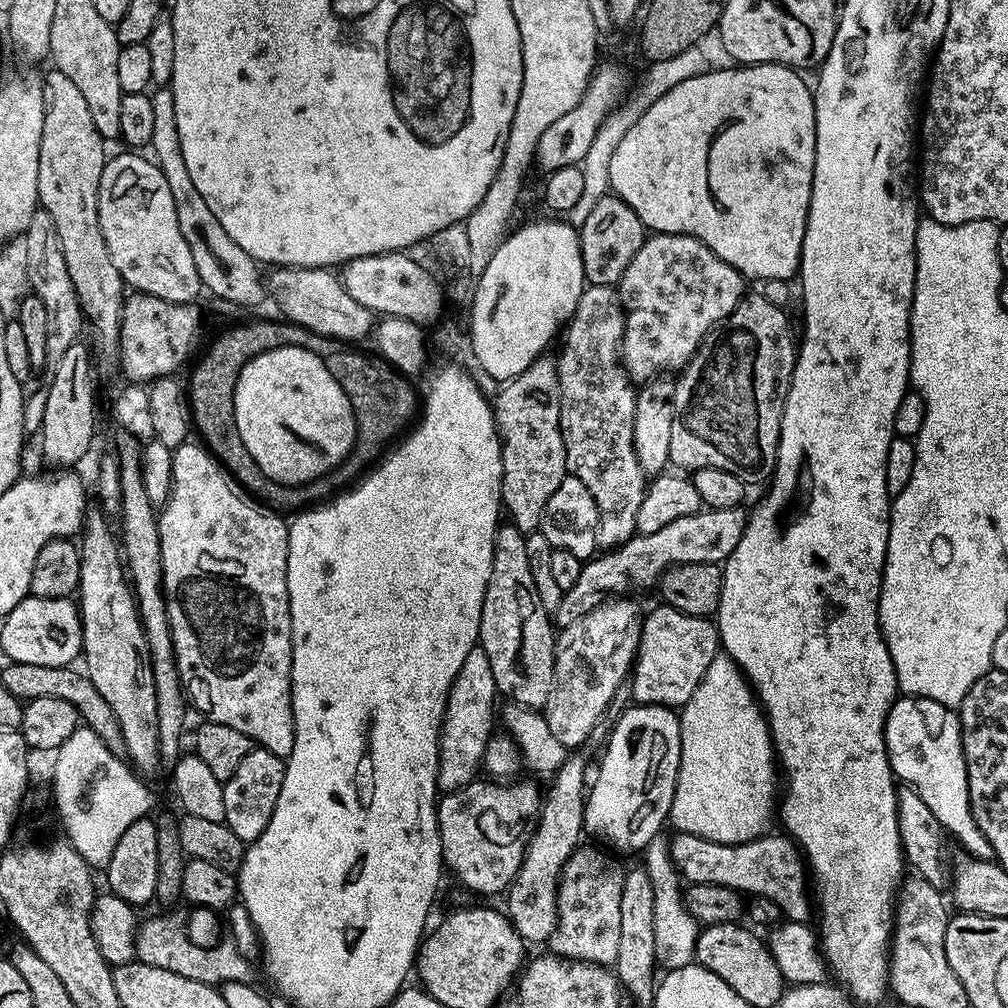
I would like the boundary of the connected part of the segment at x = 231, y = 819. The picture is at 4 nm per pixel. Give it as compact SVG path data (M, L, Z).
M254 746L250 754L242 758L242 763L238 765L238 770L234 770L232 777L223 781L222 802L226 802L224 823L242 841L254 841L268 828L274 806L278 806L278 794L282 794L285 763L285 757L270 754L270 750Z

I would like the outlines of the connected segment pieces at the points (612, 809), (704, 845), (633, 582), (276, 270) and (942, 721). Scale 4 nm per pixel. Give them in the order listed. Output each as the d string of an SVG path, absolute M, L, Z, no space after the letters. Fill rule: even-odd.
M636 704L616 720L608 736L608 749L600 760L596 781L591 781L590 791L584 801L584 830L590 837L597 836L609 849L621 848L636 852L644 848L660 832L672 811L680 762L680 717L671 708L657 704Z
M677 831L675 835L676 837L668 844L668 852L672 855L673 866L685 876L688 884L726 886L749 897L764 896L772 899L791 923L808 924L811 921L812 912L814 916L814 904L810 899L810 876L806 871L804 853L800 851L795 840L784 834L779 834L780 836L765 834L741 844L719 844L692 833Z
M743 507L709 508L693 516L676 518L654 534L631 536L626 543L597 555L581 567L578 582L559 597L561 600L556 612L554 608L555 623L565 628L570 626L570 622L578 622L582 614L590 614L590 610L609 598L632 594L635 588L655 589L661 576L674 564L720 564L728 559L734 546L738 546L746 525L748 512Z
M276 266L271 269L272 272L266 276L267 295L270 300L276 303L276 308L281 312L279 314L290 324L297 324L308 331L312 331L318 338L329 336L332 340L344 340L340 342L352 342L348 340L364 340L373 335L374 329L378 323L377 317L366 306L359 302L354 302L350 294L346 294L344 283L341 277L335 271L326 268L286 268Z
M897 697L884 723L884 744L893 775L915 790L922 802L933 811L945 833L953 835L967 855L979 860L992 860L993 847L982 834L971 810L959 715L932 699Z

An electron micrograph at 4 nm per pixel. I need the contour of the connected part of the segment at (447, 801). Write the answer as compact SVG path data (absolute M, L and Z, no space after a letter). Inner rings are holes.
M477 778L457 792L446 792L439 797L436 806L436 820L440 824L440 841L444 855L445 869L456 875L456 880L464 888L477 892L480 896L503 893L524 861L524 851L532 836L542 807L542 792L532 784L512 784L516 782L489 782Z

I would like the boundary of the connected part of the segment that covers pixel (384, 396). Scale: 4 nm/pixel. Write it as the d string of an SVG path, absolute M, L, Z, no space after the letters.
M348 346L341 348L344 348L341 352L327 353L326 359L328 369L342 386L346 398L350 398L350 406L356 416L356 446L337 468L325 476L308 481L306 491L309 505L312 506L331 502L345 490L351 489L369 471L373 461L385 451L384 443L392 439L395 441L413 423L412 415L418 412L418 392L416 396L415 390L408 385L411 383L391 367L387 360L376 354L367 356L364 352L351 352Z

